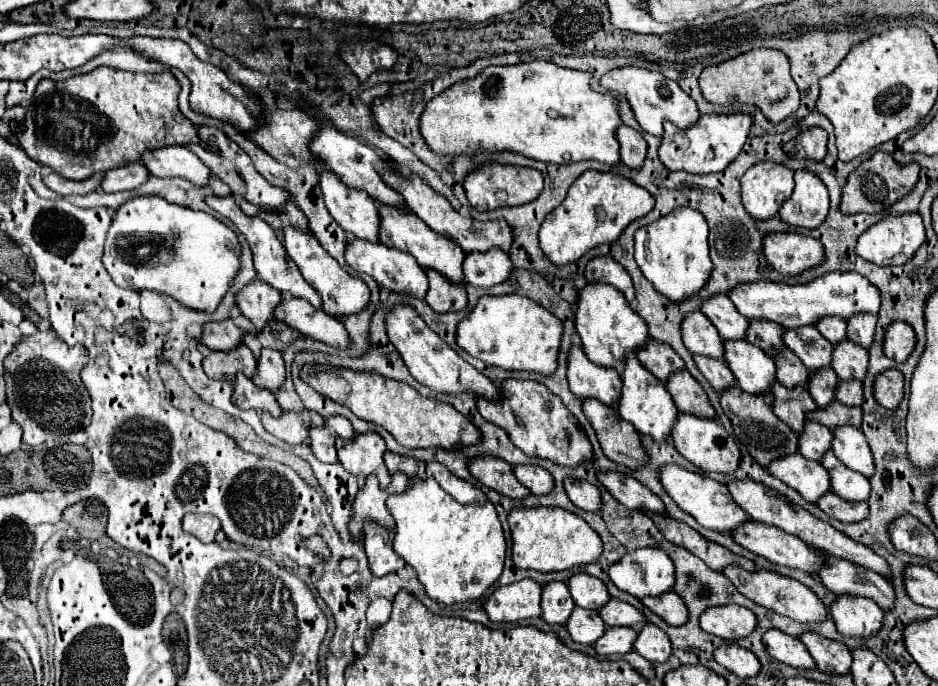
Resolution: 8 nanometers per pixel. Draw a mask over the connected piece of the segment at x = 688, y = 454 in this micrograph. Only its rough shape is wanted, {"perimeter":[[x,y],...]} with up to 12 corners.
{"perimeter":[[680,411],[674,447],[702,471],[732,473],[734,437],[714,419]]}

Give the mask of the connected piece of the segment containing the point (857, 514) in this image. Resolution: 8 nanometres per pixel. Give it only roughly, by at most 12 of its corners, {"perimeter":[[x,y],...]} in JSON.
{"perimeter":[[832,491],[816,503],[826,515],[854,523],[868,515],[868,503],[846,503]]}

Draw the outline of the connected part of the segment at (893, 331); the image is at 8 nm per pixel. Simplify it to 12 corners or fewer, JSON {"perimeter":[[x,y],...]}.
{"perimeter":[[908,323],[886,329],[882,349],[896,363],[906,361],[916,345]]}

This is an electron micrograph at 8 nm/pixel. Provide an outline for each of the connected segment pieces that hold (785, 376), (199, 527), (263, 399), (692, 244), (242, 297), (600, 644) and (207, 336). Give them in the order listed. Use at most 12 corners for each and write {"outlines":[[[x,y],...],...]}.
{"outlines":[[[790,349],[774,357],[778,383],[802,385],[810,371]],[[186,515],[186,533],[212,543],[220,529],[214,515]],[[234,377],[232,403],[240,409],[282,413],[274,395],[248,377]],[[678,207],[634,233],[638,267],[682,301],[712,271],[708,223]],[[254,279],[236,305],[258,331],[274,317],[280,293]],[[608,627],[594,643],[598,655],[628,653],[638,633]],[[234,319],[206,323],[200,343],[208,349],[232,351],[244,329]]]}

